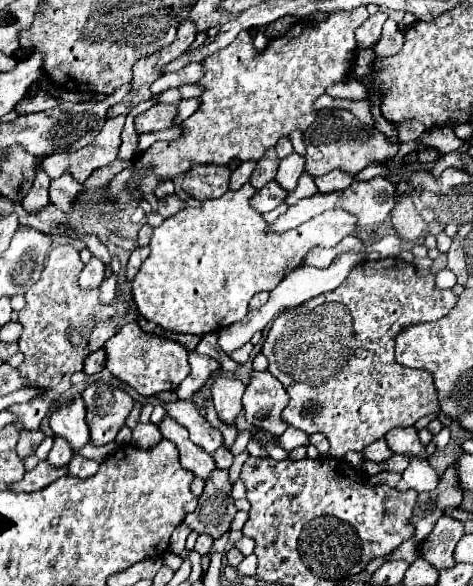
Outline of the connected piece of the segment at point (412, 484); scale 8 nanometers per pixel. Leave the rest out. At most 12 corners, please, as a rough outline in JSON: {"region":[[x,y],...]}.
{"region":[[410,458],[396,490],[432,490],[438,474],[428,462]]}

